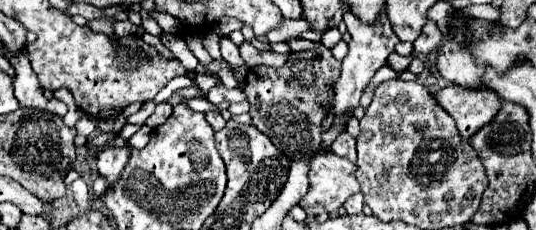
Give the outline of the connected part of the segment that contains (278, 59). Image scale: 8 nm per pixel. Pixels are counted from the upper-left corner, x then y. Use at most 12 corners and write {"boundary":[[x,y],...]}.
{"boundary":[[248,41],[240,45],[246,67],[280,69],[290,53],[258,51]]}

